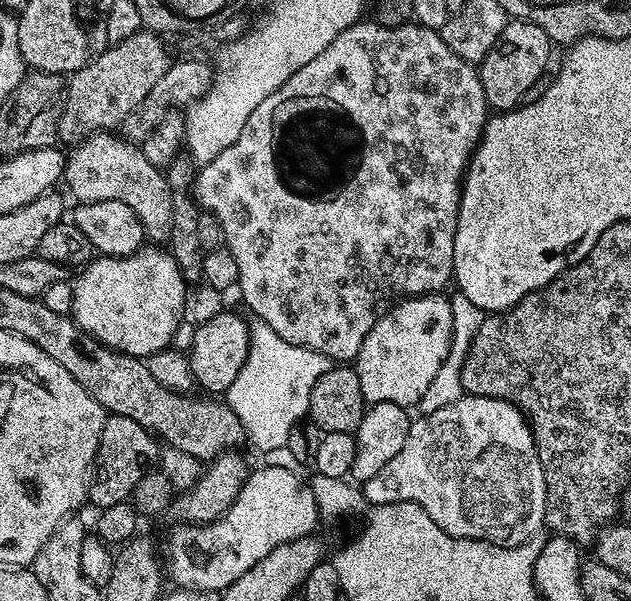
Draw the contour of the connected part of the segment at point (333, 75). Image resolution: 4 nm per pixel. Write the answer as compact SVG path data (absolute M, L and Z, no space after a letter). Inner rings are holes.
M362 19L356 25L348 25L339 35L335 35L335 39L331 39L331 43L326 49L319 55L315 55L315 59L311 59L311 63L299 67L299 71L295 71L295 75L291 75L283 83L283 87L279 87L274 93L267 95L267 99L263 99L263 103L259 103L259 107L255 107L255 111L251 111L247 123L243 123L243 131L239 131L239 139L231 147L227 147L227 151L219 151L219 155L215 155L215 159L211 159L211 163L201 165L196 170L195 180L191 186L191 192L198 206L204 212L215 215L215 219L219 219L219 223L223 227L225 248L231 251L231 255L235 255L235 259L239 263L239 279L236 288L241 289L241 297L245 300L246 307L254 313L252 316L256 320L267 323L267 327L271 327L271 331L275 331L275 335L279 335L279 339L287 339L287 343L311 351L319 351L323 355L327 355L330 362L333 363L349 363L356 358L359 347L363 347L363 339L367 339L371 327L375 327L377 320L389 312L398 301L406 297L420 297L423 293L442 292L446 288L444 285L453 281L455 231L457 230L457 216L461 206L461 187L465 180L465 171L469 168L469 159L473 155L473 150L481 142L485 122L489 120L490 116L491 110L483 95L480 72L470 62L459 59L459 55L455 55L455 51L451 51L451 47L447 47L447 43L443 43L438 30L428 29L416 23L387 27L386 25L378 25L373 19L369 19L369 21Z

